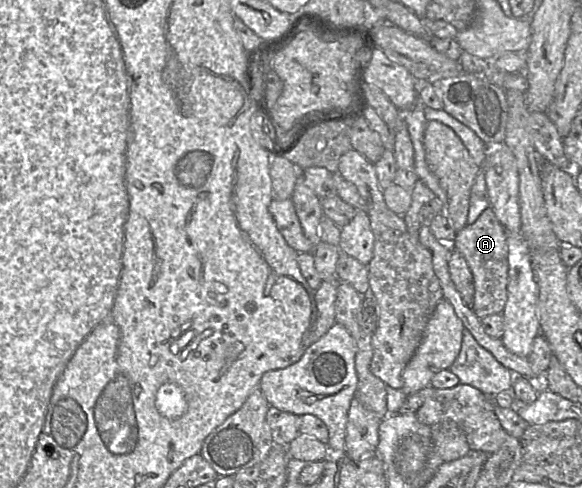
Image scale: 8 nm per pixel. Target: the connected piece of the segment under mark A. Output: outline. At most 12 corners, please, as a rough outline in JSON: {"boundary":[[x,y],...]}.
{"boundary":[[487,208],[450,245],[464,256],[479,318],[502,314],[507,232]]}

